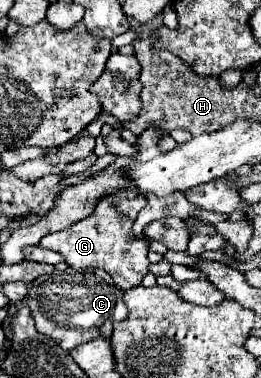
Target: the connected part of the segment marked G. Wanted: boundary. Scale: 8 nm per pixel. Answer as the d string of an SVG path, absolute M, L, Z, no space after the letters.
M121 193L121 197L105 197L99 201L95 213L85 219L79 221L63 231L57 233L49 233L45 235L37 245L43 249L51 249L63 255L65 263L69 263L69 267L77 267L77 269L85 269L85 267L99 267L103 271L107 271L115 285L123 291L131 289L131 287L139 287L141 279L149 273L149 239L147 237L133 237L131 227L133 221L137 217L137 213L147 205L147 197L125 197L125 193Z

